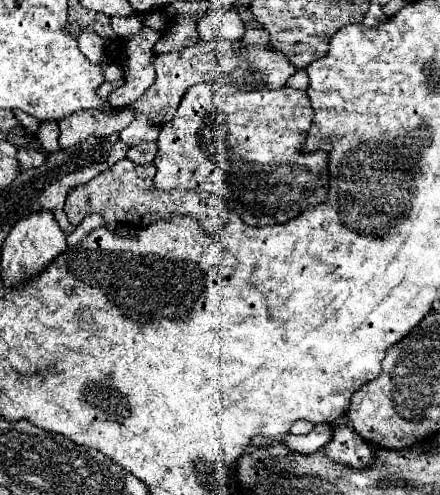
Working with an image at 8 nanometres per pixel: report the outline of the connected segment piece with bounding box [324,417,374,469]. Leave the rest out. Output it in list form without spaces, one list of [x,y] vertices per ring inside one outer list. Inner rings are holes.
[[[342,417],[336,425],[332,425],[332,439],[324,445],[326,455],[348,467],[366,467],[374,461],[374,451],[364,443],[362,437],[356,435],[348,417]]]

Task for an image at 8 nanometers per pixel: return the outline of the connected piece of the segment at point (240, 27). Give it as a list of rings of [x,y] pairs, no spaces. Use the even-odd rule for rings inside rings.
[[[232,9],[228,13],[212,11],[198,23],[198,33],[202,41],[212,39],[226,39],[226,41],[240,41],[244,35],[244,23],[240,15]]]

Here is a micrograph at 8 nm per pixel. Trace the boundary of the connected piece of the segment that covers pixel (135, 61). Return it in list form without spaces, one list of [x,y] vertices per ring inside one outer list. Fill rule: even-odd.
[[[142,27],[136,37],[126,41],[124,49],[124,85],[114,89],[108,95],[112,107],[124,107],[140,99],[142,93],[154,83],[154,65],[152,65],[152,47],[162,35],[150,27]]]

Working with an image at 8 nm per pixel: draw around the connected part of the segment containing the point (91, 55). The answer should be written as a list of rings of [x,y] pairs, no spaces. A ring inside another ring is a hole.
[[[86,29],[80,33],[78,45],[90,63],[100,63],[100,59],[104,57],[104,41],[102,41],[102,37],[96,37],[96,33],[92,33],[92,29]]]

